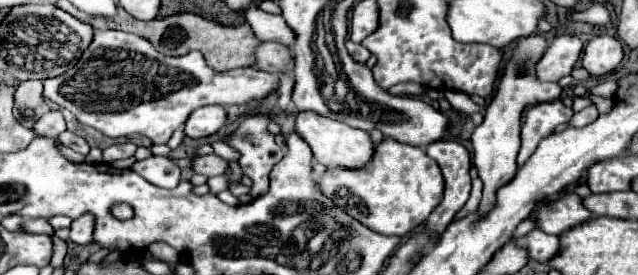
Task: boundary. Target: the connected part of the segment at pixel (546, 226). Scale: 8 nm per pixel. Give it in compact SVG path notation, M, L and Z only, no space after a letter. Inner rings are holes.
M561 194L557 202L545 204L539 210L539 218L541 230L545 230L547 234L561 236L567 230L589 222L593 218L593 212L583 206L583 200L577 194Z

